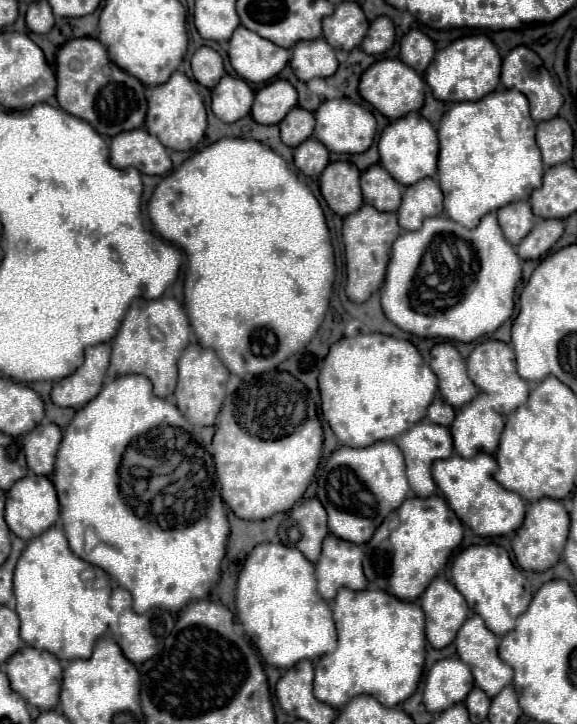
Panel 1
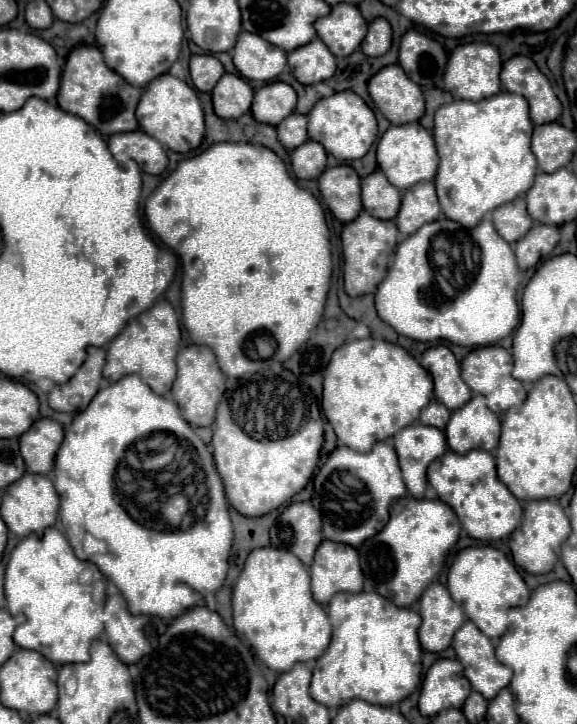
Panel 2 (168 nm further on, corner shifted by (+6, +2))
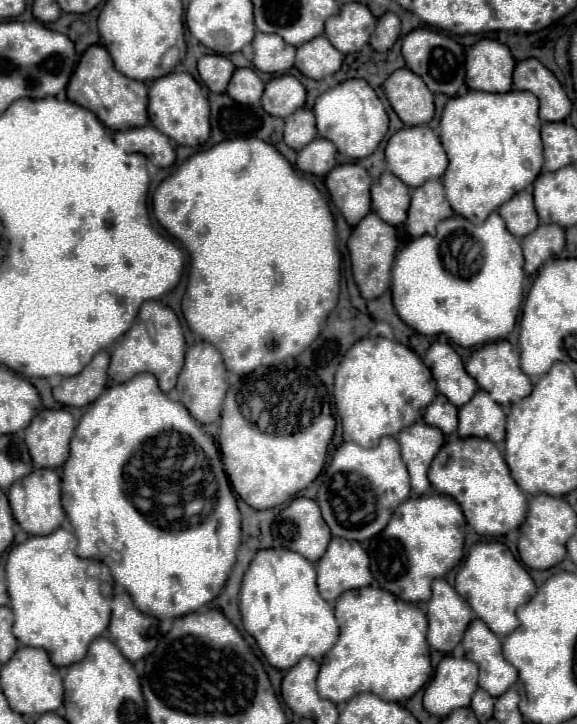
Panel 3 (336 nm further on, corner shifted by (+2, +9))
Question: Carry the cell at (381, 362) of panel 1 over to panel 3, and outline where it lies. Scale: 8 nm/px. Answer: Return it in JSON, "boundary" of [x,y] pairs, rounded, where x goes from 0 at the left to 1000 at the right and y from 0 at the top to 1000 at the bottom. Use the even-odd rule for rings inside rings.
{"boundary":[[[626,467],[619,470],[605,486],[594,492],[584,514],[581,514],[581,564],[594,586],[594,602],[629,619],[650,619],[664,602],[685,602],[695,591],[723,583],[733,566],[747,558],[757,544],[757,530],[744,508],[730,500],[730,494],[705,478],[671,470],[671,467]]]}

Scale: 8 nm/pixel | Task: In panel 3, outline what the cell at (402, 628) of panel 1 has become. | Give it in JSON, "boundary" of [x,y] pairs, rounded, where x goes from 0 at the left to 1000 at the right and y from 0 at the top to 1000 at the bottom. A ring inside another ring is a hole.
{"boundary":[[[619,812],[594,818],[581,831],[588,884],[560,906],[549,956],[581,972],[615,959],[646,956],[664,967],[695,970],[712,964],[747,936],[744,892],[737,884],[740,856],[726,837],[681,823],[664,812]]]}

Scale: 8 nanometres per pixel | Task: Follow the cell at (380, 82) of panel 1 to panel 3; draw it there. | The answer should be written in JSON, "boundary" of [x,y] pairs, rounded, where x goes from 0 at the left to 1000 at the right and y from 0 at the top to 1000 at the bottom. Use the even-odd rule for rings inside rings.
{"boundary":[[[709,94],[685,97],[664,116],[664,127],[702,174],[740,171],[750,163],[750,130]]]}

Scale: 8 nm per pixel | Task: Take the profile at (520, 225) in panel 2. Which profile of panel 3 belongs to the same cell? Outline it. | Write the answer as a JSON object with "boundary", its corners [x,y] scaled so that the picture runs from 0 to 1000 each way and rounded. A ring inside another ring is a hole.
{"boundary":[[[920,262],[899,265],[882,279],[875,279],[861,293],[875,301],[875,309],[879,309],[882,320],[889,326],[896,326],[896,329],[913,326],[934,309],[934,298],[931,298],[931,293],[924,287]]]}

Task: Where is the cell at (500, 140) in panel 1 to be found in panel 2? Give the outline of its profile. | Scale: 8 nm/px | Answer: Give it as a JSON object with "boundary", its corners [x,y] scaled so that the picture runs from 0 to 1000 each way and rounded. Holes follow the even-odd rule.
{"boundary":[[[868,126],[827,142],[789,137],[775,145],[764,145],[754,156],[750,189],[764,220],[754,244],[754,258],[768,294],[778,302],[799,308],[802,314],[823,314],[844,294],[868,286],[868,280],[882,280],[899,269],[910,269],[910,264],[917,264],[917,258],[924,256],[920,236],[924,244],[931,239],[931,220],[920,209],[920,184],[924,184],[924,170],[917,164],[917,145],[910,134],[896,128]]]}

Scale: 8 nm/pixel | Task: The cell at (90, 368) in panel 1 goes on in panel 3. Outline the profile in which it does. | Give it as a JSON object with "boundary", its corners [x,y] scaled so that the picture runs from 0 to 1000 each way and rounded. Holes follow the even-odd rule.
{"boundary":[[[172,486],[137,517],[109,522],[102,533],[92,536],[92,550],[113,561],[151,561],[158,558],[185,528],[189,489]]]}

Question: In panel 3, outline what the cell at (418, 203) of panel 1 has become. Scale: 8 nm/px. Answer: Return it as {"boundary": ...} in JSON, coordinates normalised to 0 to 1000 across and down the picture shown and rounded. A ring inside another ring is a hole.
{"boundary":[[[740,249],[712,268],[712,285],[705,293],[702,315],[712,326],[733,326],[737,320],[750,323],[754,312],[782,296],[785,290],[771,276],[764,249]]]}

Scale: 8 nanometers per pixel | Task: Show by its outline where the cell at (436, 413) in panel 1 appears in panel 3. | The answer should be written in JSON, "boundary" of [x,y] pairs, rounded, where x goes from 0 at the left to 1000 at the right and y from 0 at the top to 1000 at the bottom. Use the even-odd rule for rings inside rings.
{"boundary":[[[764,544],[740,561],[737,566],[737,583],[764,591],[771,599],[782,599],[792,594],[792,564],[778,558],[778,552]]]}

